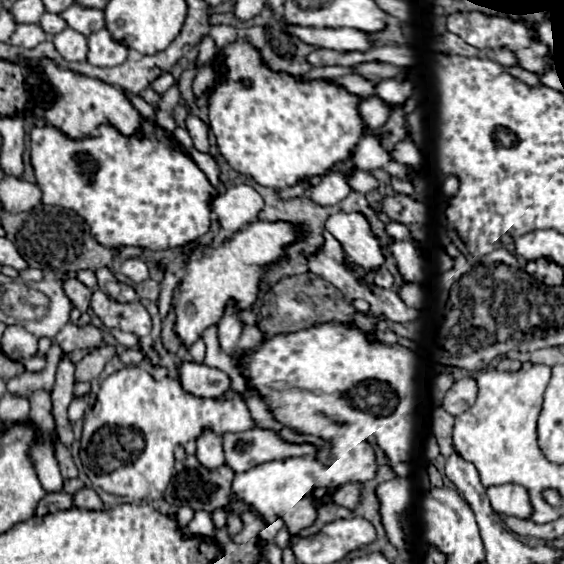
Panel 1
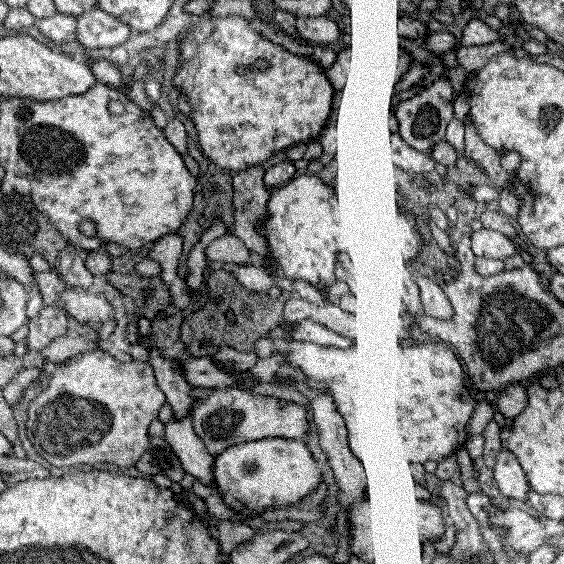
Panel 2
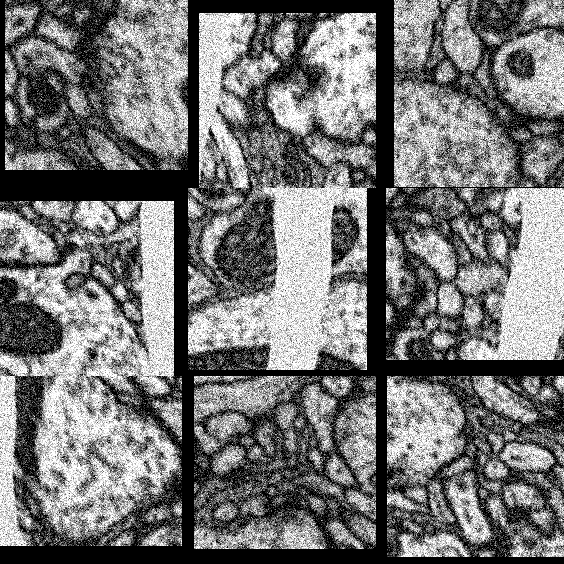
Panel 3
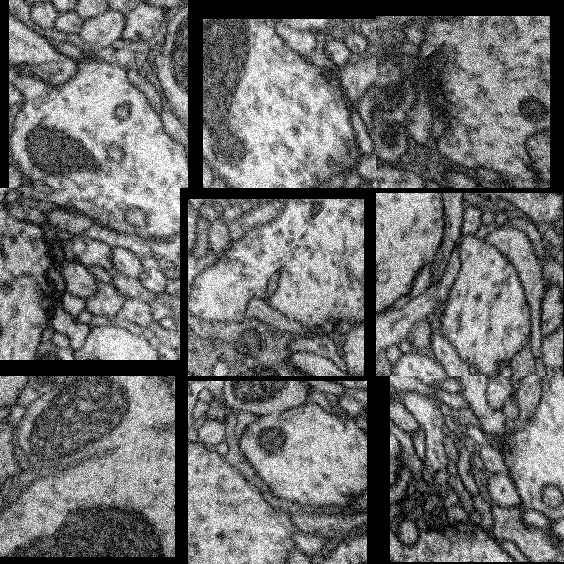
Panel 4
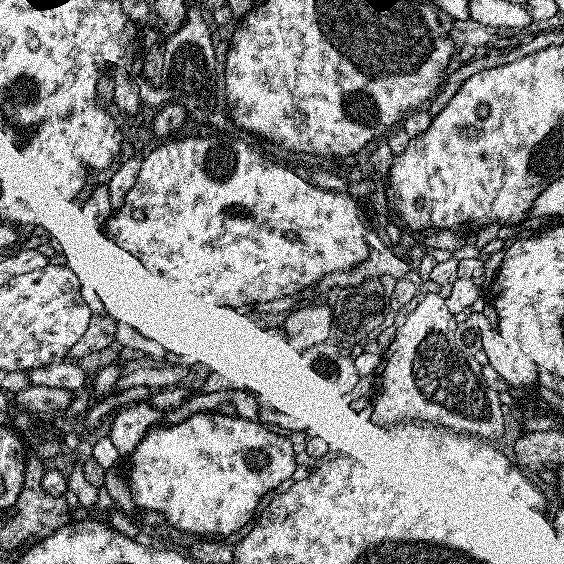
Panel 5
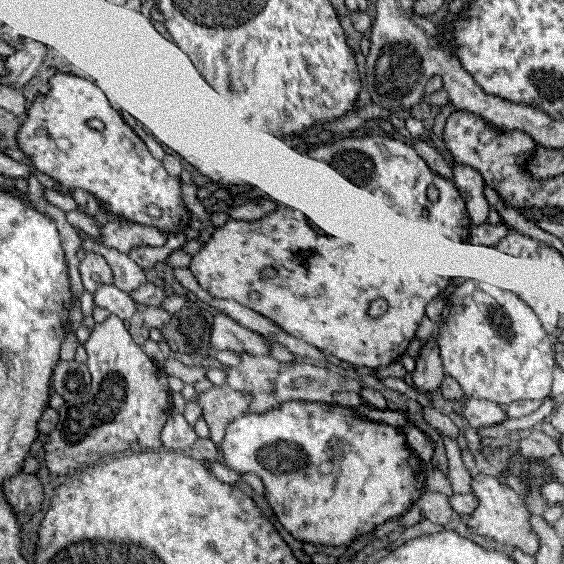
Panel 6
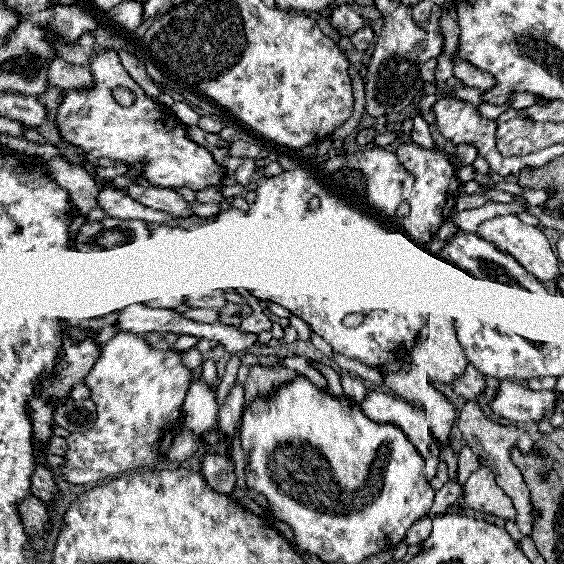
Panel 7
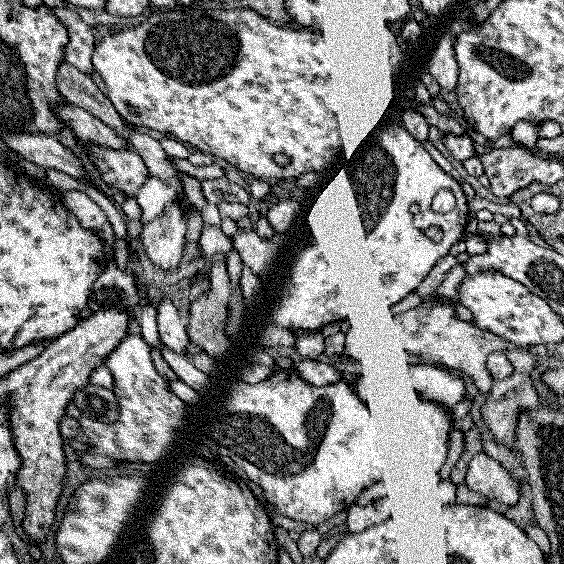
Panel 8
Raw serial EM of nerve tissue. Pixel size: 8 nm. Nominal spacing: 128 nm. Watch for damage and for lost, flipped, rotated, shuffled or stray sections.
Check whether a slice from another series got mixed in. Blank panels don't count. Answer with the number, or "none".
none

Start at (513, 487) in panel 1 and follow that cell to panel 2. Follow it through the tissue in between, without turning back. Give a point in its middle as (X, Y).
(550, 506)

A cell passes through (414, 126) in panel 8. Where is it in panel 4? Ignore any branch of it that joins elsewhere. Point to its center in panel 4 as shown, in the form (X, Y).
(453, 201)

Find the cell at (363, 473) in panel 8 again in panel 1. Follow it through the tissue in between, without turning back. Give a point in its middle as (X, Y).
(287, 489)

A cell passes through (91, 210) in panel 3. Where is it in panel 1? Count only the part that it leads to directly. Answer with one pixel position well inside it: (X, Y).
(103, 51)

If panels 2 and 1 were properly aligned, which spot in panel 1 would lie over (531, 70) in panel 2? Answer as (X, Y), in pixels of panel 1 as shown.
(466, 88)

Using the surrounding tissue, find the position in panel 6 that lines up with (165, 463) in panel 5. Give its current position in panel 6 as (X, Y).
(365, 475)

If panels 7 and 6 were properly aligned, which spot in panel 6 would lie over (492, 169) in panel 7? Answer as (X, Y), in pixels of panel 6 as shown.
(505, 193)

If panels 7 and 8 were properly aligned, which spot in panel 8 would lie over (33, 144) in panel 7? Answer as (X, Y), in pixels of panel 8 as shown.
(48, 185)

